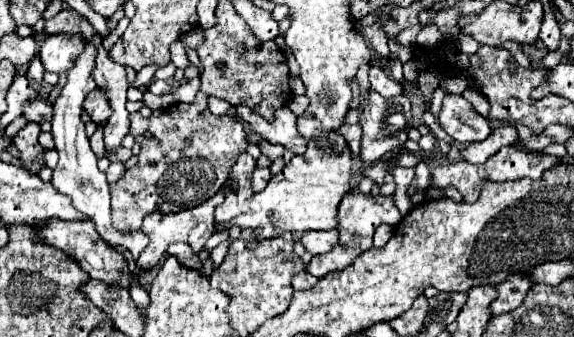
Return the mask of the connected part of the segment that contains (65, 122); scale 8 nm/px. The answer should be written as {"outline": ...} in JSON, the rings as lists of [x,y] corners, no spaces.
{"outline":[[[85,43],[83,53],[73,61],[73,67],[67,73],[67,85],[63,87],[61,95],[57,97],[55,105],[53,105],[53,141],[55,141],[55,149],[59,153],[59,163],[53,169],[53,187],[59,193],[65,193],[71,197],[73,207],[83,213],[89,221],[95,223],[97,233],[101,235],[103,241],[113,243],[113,245],[123,245],[127,247],[133,257],[137,259],[137,255],[145,249],[147,241],[145,235],[141,235],[141,231],[135,231],[135,235],[117,235],[117,231],[113,231],[111,225],[111,203],[109,203],[109,183],[105,179],[105,173],[101,173],[97,169],[97,157],[89,147],[89,139],[85,135],[85,125],[81,121],[81,103],[85,101],[87,93],[93,91],[97,85],[93,83],[91,71],[95,67],[95,55],[97,55],[97,47],[93,43]]]}

